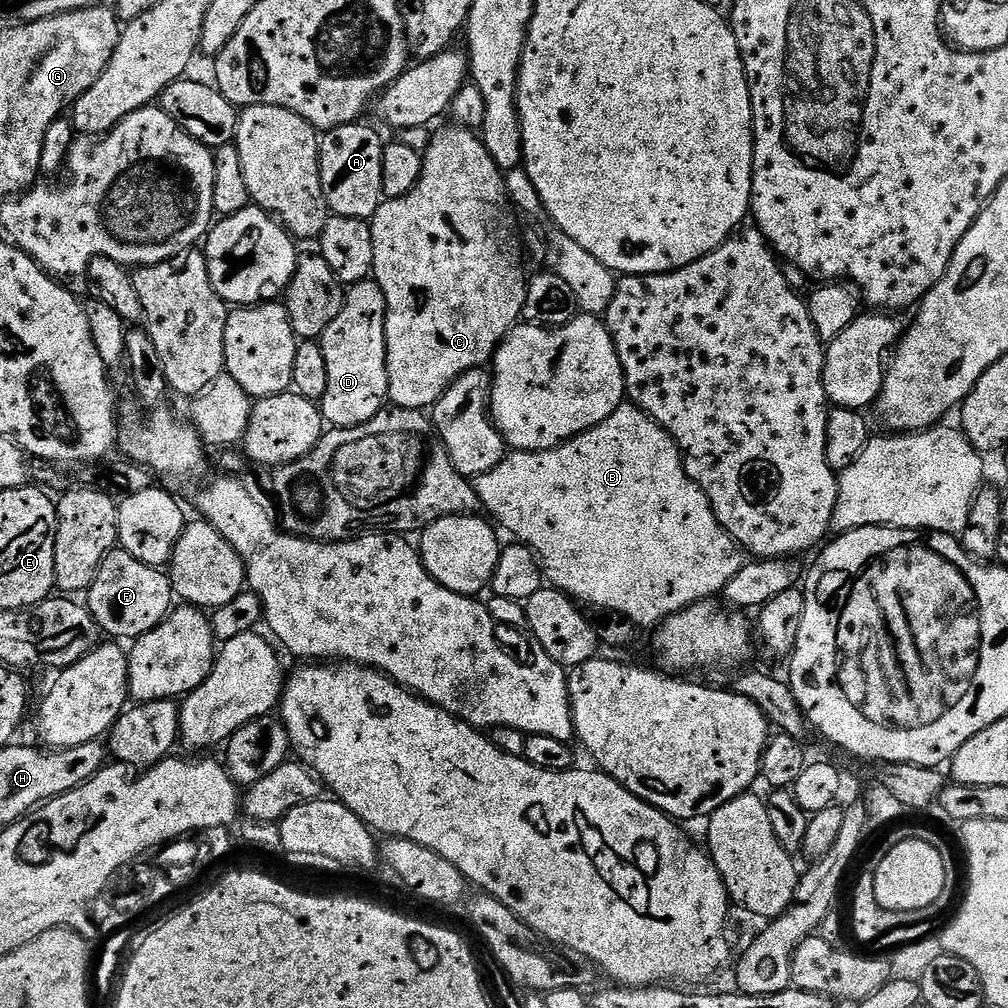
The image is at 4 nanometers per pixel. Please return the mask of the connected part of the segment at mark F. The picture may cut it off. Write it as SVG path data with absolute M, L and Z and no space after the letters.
M116 546L100 559L94 582L88 585L86 607L101 633L109 632L112 638L125 636L125 641L131 642L137 636L154 630L154 626L162 623L172 611L172 581L167 571L146 566L146 562L138 562L134 554Z

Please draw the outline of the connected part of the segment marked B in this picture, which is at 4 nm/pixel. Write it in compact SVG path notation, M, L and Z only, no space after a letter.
M631 402L620 404L618 410L614 410L614 414L610 414L610 418L606 418L606 422L578 434L572 440L558 445L557 448L542 450L541 452L509 451L504 460L498 462L498 466L494 466L494 470L475 477L474 483L476 485L476 497L480 499L481 509L501 529L504 527L512 535L512 538L536 553L542 561L542 568L547 579L555 587L566 593L567 596L575 598L581 605L592 604L588 606L596 610L605 608L611 612L628 616L644 630L663 624L665 618L682 611L690 604L696 604L700 600L716 598L716 596L719 597L725 586L730 582L730 578L734 578L734 574L738 574L740 565L745 563L746 560L745 553L740 545L718 522L706 494L686 474L684 458L680 455L680 447L676 445L674 438L662 425L651 420L637 404Z

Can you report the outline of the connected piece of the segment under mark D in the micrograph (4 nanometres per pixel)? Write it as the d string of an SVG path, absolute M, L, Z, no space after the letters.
M369 278L351 285L344 293L344 305L338 314L338 318L334 318L334 322L330 322L330 326L326 326L324 335L320 337L318 343L322 354L326 358L326 394L322 401L322 415L332 428L353 428L354 426L362 426L366 422L370 422L370 418L374 418L389 403L388 399L388 355L386 354L386 298L382 294L382 290L378 287L375 279Z

